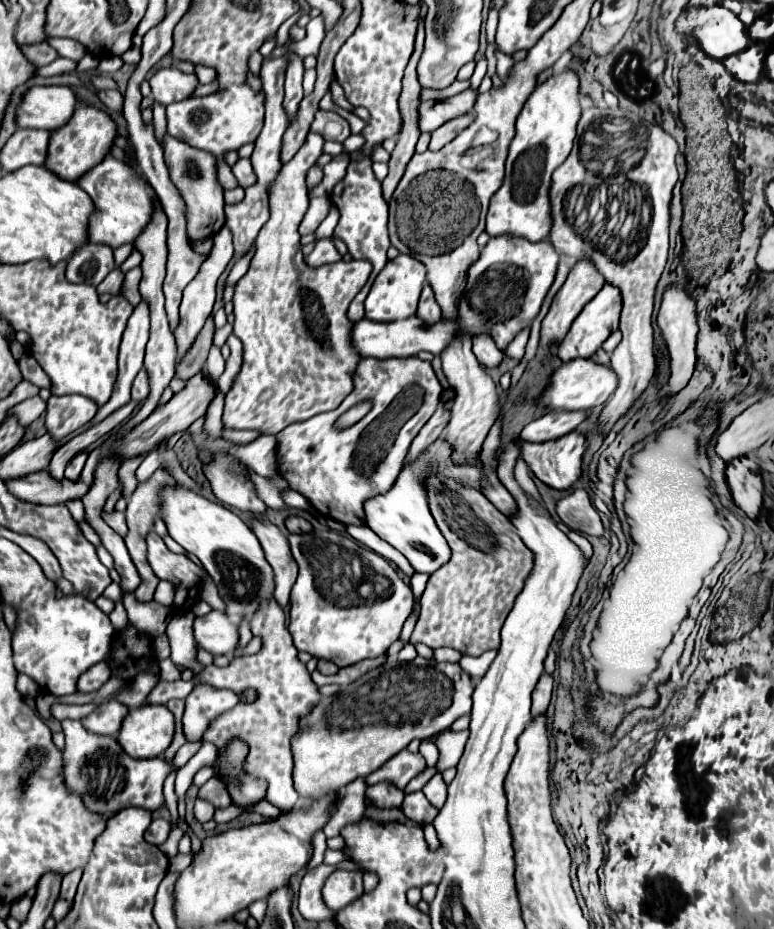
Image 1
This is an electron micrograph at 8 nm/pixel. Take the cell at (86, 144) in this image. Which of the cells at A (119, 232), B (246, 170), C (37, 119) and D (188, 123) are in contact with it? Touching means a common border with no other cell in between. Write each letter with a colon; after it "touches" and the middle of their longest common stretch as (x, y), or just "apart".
A: touches (92, 167)
B: apart
C: touches (67, 120)
D: apart

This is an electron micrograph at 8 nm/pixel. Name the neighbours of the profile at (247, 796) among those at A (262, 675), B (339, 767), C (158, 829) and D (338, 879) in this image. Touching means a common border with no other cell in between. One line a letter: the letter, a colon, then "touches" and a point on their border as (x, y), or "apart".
A: touches (245, 760)
B: apart
C: apart
D: apart

